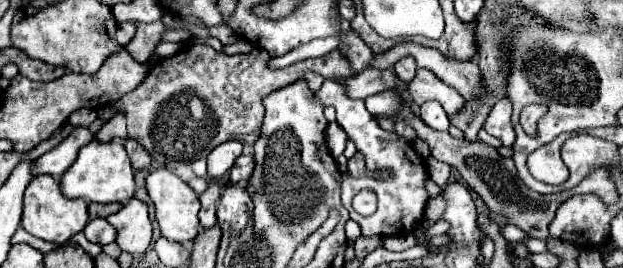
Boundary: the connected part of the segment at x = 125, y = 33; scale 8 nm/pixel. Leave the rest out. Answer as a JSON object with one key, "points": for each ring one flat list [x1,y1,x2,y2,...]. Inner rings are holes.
{"points":[[129,21,129,23,121,23,119,25,119,31,117,31,117,39,119,39,119,45,125,47,135,35,135,25]]}

